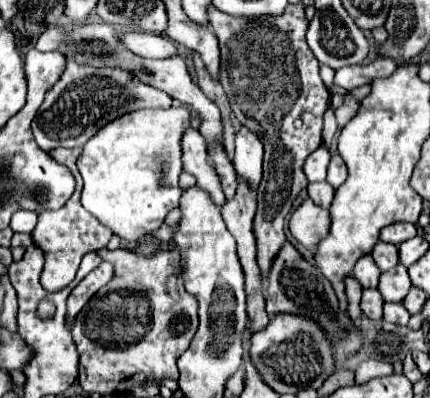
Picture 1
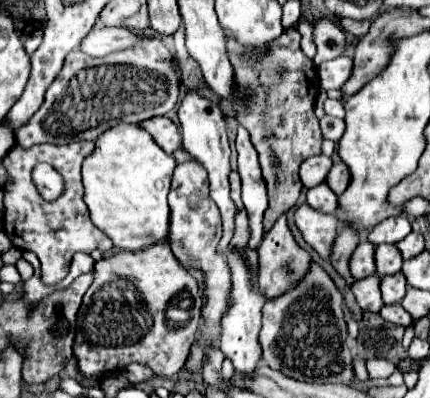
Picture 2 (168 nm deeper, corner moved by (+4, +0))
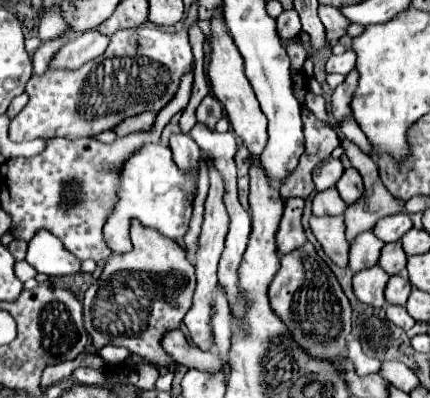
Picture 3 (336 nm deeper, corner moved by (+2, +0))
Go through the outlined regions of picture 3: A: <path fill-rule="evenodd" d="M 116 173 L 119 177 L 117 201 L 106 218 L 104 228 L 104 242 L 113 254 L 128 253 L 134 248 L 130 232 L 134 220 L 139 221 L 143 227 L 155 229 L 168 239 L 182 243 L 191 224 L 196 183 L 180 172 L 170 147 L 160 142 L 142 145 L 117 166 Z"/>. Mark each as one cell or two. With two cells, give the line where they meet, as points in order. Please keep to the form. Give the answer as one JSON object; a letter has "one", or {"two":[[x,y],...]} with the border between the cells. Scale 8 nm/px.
{"A":"one"}

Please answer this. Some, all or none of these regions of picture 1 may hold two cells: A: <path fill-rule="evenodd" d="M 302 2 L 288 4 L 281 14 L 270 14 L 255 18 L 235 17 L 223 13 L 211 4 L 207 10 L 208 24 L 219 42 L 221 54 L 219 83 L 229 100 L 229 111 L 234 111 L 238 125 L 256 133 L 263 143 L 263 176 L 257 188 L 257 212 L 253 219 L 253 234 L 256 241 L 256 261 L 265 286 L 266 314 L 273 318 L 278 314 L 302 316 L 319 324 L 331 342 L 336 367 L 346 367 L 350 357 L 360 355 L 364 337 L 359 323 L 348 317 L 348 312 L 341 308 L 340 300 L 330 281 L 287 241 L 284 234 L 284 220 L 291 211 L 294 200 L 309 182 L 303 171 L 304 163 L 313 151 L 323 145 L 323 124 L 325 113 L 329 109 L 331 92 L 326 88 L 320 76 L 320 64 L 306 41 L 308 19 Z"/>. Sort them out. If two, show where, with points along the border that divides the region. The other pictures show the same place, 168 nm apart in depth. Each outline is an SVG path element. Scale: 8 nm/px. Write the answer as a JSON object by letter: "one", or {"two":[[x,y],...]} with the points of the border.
{"A":{"two":[[286,240],[275,256],[267,274],[266,282]]}}

